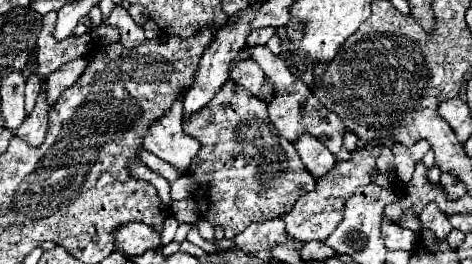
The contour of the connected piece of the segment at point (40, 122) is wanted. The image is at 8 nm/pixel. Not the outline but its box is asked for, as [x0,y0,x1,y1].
[16,95,50,147]

